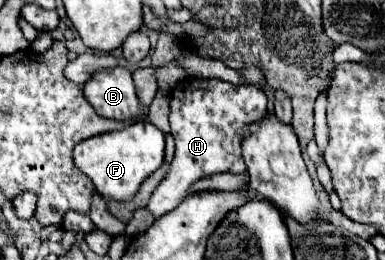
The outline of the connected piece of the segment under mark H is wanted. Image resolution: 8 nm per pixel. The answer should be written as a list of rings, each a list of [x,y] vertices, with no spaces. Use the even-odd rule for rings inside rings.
[[[184,79],[184,81],[180,81],[180,85],[176,85],[172,89],[172,101],[170,101],[170,127],[172,127],[172,137],[176,141],[176,155],[174,155],[168,175],[154,189],[148,205],[146,205],[146,209],[154,215],[154,219],[176,209],[192,193],[192,185],[196,181],[216,175],[216,173],[242,173],[246,169],[246,163],[242,157],[242,129],[246,125],[262,121],[264,117],[266,117],[266,95],[264,95],[264,91],[258,91],[256,87],[232,85],[232,83],[226,83],[220,79]]]

